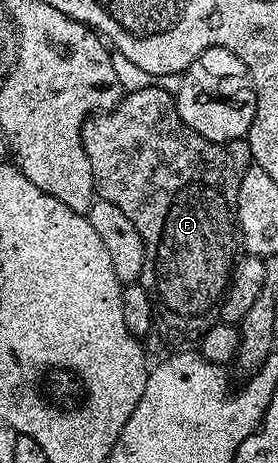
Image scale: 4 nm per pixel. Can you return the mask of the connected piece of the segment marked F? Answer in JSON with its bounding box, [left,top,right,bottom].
[81,87,251,349]

